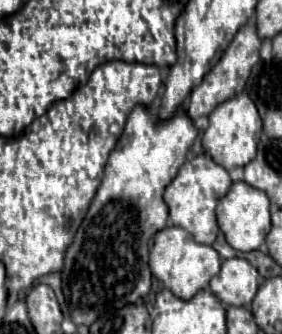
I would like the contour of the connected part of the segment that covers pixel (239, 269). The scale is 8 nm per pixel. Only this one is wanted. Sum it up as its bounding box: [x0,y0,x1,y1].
[210,257,258,307]

